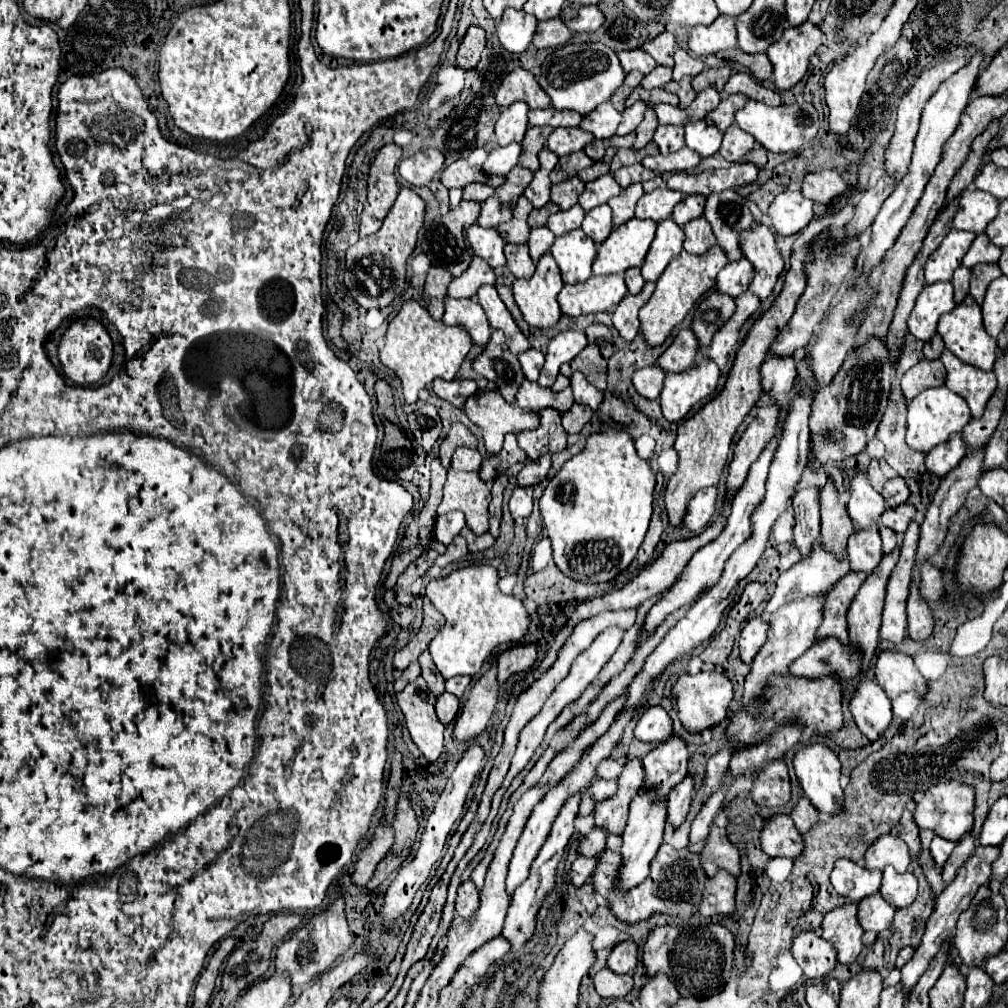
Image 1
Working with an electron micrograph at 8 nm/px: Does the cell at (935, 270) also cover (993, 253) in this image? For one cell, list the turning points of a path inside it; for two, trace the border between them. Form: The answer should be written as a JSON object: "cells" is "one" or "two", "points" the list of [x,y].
{"cells":"two","points":[[962,264],[962,259],[966,256],[966,253],[968,252],[970,245],[974,242],[974,239],[976,239],[977,236]]}

